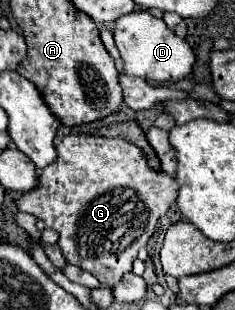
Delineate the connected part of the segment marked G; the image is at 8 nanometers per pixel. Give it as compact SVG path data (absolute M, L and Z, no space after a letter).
M70 134L56 146L58 158L40 172L40 186L18 200L18 210L28 212L42 220L46 228L60 234L58 246L70 264L80 266L94 274L104 286L116 286L120 278L132 270L132 262L138 250L146 246L154 234L156 222L176 202L178 184L164 172L156 172L148 166L142 150L126 140L108 140L102 136Z

